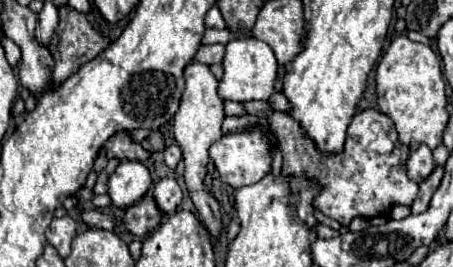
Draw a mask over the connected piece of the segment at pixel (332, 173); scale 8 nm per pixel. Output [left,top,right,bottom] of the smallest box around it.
[269,109,419,227]

